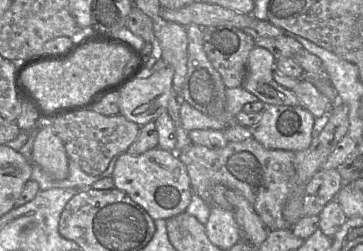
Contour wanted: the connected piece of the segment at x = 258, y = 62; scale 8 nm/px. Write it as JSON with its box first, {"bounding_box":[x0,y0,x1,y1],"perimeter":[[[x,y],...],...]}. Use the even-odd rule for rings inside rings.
{"bounding_box":[242,46,302,106],"perimeter":[[[255,46],[248,57],[246,77],[242,87],[267,105],[302,106],[292,90],[279,85],[273,78],[276,67],[273,54],[263,47]]]}

